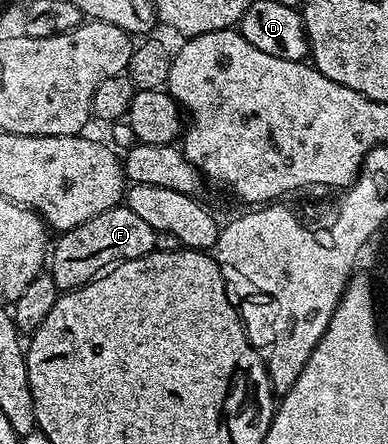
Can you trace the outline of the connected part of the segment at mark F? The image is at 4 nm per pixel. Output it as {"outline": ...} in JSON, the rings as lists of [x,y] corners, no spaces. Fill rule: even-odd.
{"outline":[[[126,206],[105,210],[105,214],[81,222],[81,226],[62,233],[58,239],[49,252],[49,275],[60,290],[79,288],[114,265],[155,251],[155,231],[149,222],[133,214],[133,210]]]}

